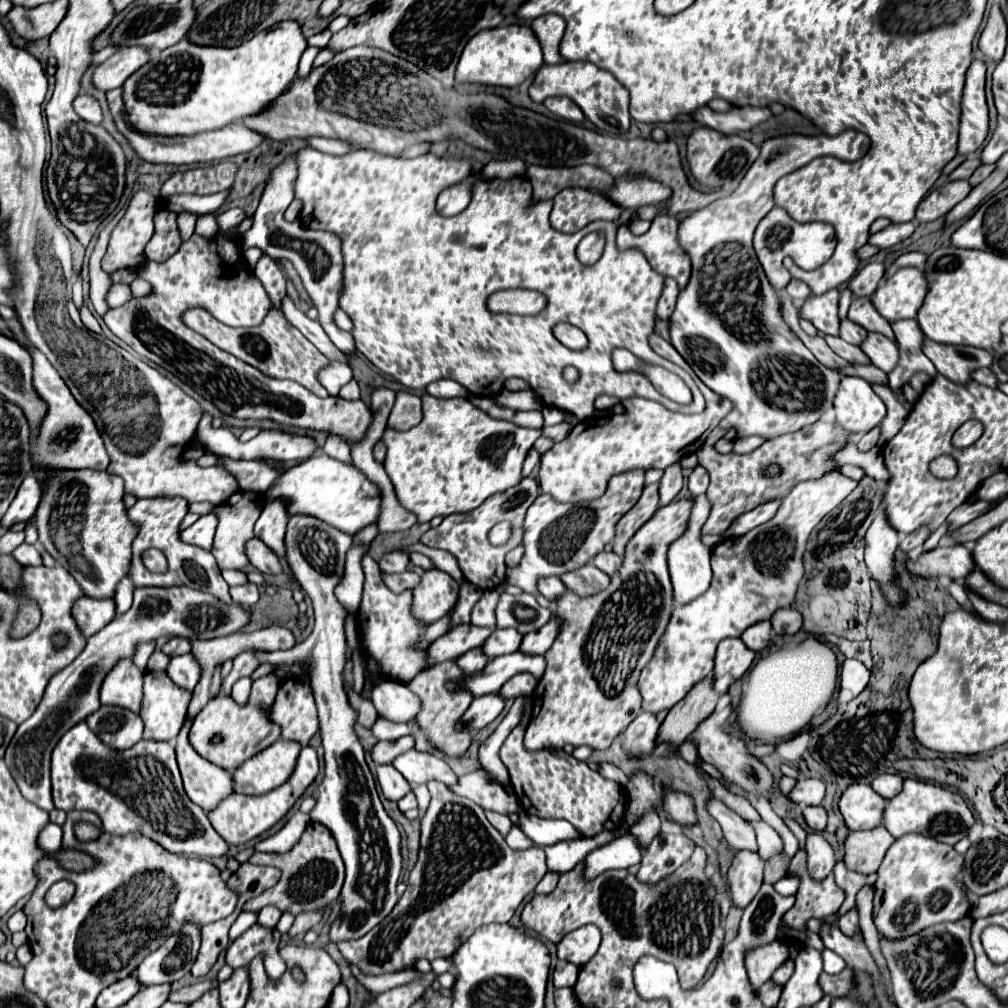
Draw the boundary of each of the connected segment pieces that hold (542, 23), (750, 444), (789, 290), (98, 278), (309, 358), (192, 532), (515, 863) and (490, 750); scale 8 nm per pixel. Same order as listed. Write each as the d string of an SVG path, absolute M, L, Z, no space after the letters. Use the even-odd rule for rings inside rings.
M543 14L531 22L531 30L535 32L541 44L545 64L559 64L559 42L565 32L565 20L555 14Z
M749 436L749 438L739 438L733 442L733 452L735 454L747 454L751 450L755 450L757 446L763 444L763 438L759 436Z
M791 280L787 286L785 286L785 294L793 300L793 302L803 302L809 294L811 294L811 290L809 290L809 286L805 284L805 282L799 282L799 280Z
M115 222L107 224L107 226L101 230L99 240L97 240L97 244L95 244L95 248L93 248L93 254L91 254L91 260L89 260L89 274L91 274L91 302L93 302L95 310L97 310L97 314L101 314L101 316L103 316L103 312L109 310L103 298L105 298L109 286L111 286L107 272L103 272L103 268L101 268L101 258L103 258L103 254L105 254L105 250L107 250L109 236L111 236L111 232L113 232L113 224L115 224Z
M263 254L259 258L257 266L255 266L255 274L257 274L257 278L259 278L267 294L269 294L271 302L273 302L269 314L265 316L265 320L259 326L255 326L255 328L229 328L229 326L221 324L219 320L215 320L203 308L185 310L183 318L181 318L183 324L189 326L191 330L195 330L197 334L203 334L211 344L219 346L221 350L225 350L225 352L241 358L243 362L255 366L263 374L273 376L273 378L289 378L289 380L301 382L307 390L311 390L319 398L327 398L329 394L321 386L321 382L317 380L317 374L319 374L319 370L323 366L329 364L329 360L297 328L293 328L291 324L287 324L287 318L285 318L283 310L281 310L281 302L287 296L287 282L285 282L281 266L273 258L267 258L267 254ZM271 268L277 268L277 272L267 272Z
M215 514L201 516L193 526L189 526L187 530L181 532L181 540L187 542L187 544L195 544L195 546L199 546L199 548L211 550L213 534L215 534L215 526L217 526L217 518L215 518Z
M427 782L431 804L421 818L419 856L409 872L407 890L391 914L353 942L339 942L343 958L367 976L399 972L417 960L453 956L483 924L509 922L527 894L545 876L545 852L539 846L511 850L489 824L479 804L455 796L443 782Z
M521 696L513 702L511 710L507 712L507 716L501 720L501 724L497 726L497 730L485 740L485 744L479 748L479 760L481 760L481 768L487 770L491 774L493 780L497 780L500 784L507 785L510 783L510 777L507 768L499 758L499 750L505 742L505 738L511 734L511 730L519 724L521 714L525 710L525 706L531 702L529 696Z

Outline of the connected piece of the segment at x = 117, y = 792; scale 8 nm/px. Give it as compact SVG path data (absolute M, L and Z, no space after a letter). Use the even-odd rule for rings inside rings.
M79 722L73 726L55 746L51 754L51 784L53 784L53 802L55 808L63 812L71 810L91 810L95 812L103 828L109 834L123 836L123 834L143 834L159 846L163 846L169 852L175 854L187 854L187 856L225 856L229 850L229 844L213 830L207 814L193 804L181 784L181 776L175 762L175 750L171 742L155 742L155 740L141 740L129 750L113 750L105 746L85 722Z

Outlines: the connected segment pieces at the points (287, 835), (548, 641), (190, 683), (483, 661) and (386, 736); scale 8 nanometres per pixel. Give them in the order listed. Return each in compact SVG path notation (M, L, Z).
M295 812L287 824L273 836L261 840L255 844L255 850L257 852L287 852L295 846L295 842L299 842L305 826L309 824L309 814L303 814L303 812Z
M551 616L551 620L541 630L535 630L535 632L523 636L519 650L525 654L545 654L551 648L551 644L555 642L555 638L559 636L561 624L563 624L561 618Z
M183 654L183 656L175 656L171 658L169 666L167 666L167 674L171 676L171 680L175 680L179 686L183 686L185 690L195 690L199 678L201 678L201 666L199 662L193 658L193 654Z
M479 646L479 648L473 648L473 650L465 652L465 654L461 654L461 656L455 658L453 662L455 662L467 676L471 676L471 674L477 674L479 670L483 670L483 666L487 666L489 658L487 658L487 654L483 654L483 650L481 650L481 646Z
M377 718L377 724L371 726L371 732L377 740L397 740L405 734L411 732L411 728L407 724L393 724L393 722L387 722L385 718Z

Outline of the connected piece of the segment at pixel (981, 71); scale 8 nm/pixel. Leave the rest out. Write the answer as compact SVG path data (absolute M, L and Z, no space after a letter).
M973 60L967 70L967 82L963 90L961 102L961 128L959 138L979 140L979 146L987 138L989 116L985 102L985 64L981 60Z

